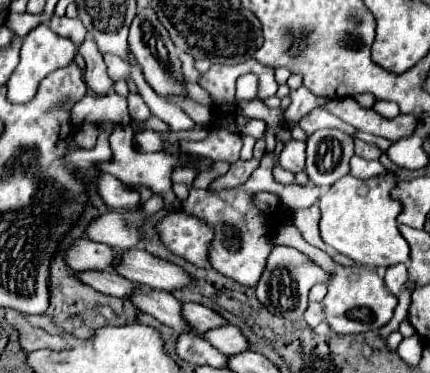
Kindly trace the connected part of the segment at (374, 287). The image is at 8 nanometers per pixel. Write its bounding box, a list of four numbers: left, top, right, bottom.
[274,227,398,335]

